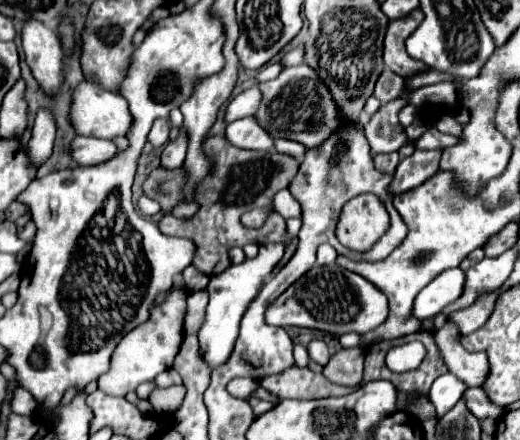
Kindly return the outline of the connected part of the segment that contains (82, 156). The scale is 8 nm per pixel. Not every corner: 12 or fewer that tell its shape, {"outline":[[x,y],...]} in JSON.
{"outline":[[78,136],[72,158],[80,166],[112,160],[118,148],[112,140]]}

